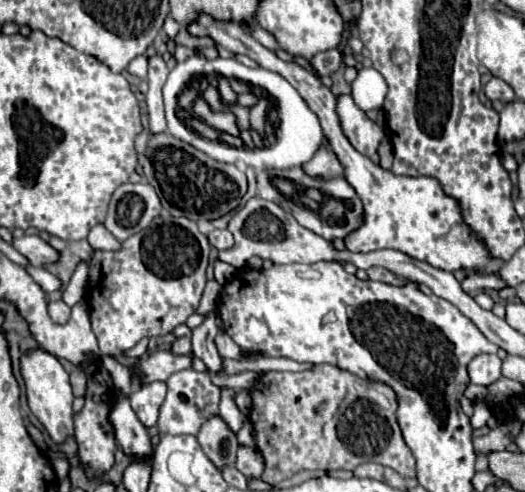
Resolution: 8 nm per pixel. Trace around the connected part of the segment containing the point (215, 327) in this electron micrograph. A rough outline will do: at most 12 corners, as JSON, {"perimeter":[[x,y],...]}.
{"perimeter":[[219,315],[193,329],[191,353],[207,365],[211,375],[223,371],[215,347]]}

